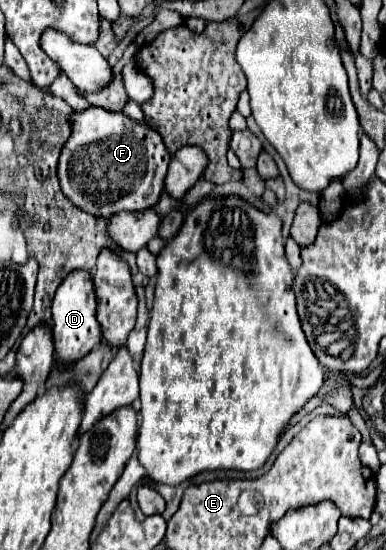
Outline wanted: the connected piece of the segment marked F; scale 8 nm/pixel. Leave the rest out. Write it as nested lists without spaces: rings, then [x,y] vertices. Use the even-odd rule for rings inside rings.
[[[89,107],[73,115],[73,133],[65,143],[59,159],[59,179],[65,195],[69,195],[69,199],[77,207],[81,207],[91,215],[111,217],[113,213],[121,213],[123,209],[139,213],[151,209],[165,191],[167,163],[169,163],[169,151],[161,135],[153,127],[141,125],[123,113],[111,113],[101,107]]]

